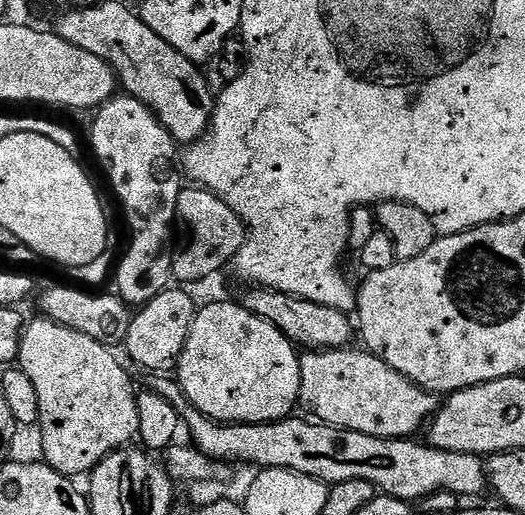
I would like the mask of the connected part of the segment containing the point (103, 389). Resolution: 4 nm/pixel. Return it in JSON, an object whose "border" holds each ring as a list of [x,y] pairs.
{"border":[[[52,317],[37,318],[26,325],[21,334],[21,347],[17,362],[19,369],[31,376],[35,392],[39,395],[39,425],[42,430],[44,461],[51,468],[66,476],[88,475],[109,454],[128,447],[129,441],[137,438],[139,428],[138,391],[133,390],[133,382],[127,371],[121,367],[110,347],[67,328]]]}

